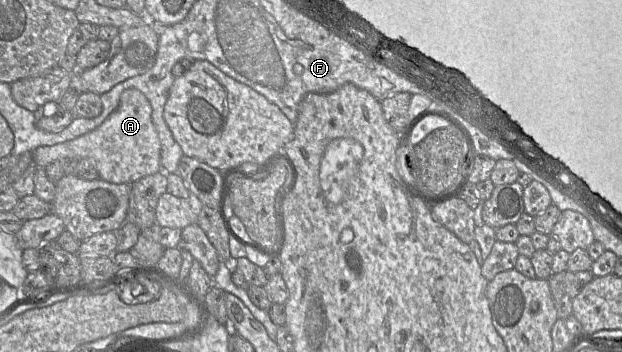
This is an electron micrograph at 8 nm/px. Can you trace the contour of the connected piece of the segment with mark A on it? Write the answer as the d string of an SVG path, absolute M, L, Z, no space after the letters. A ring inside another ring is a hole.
M136 88L124 90L116 110L94 130L69 141L37 147L31 154L37 168L45 168L56 160L90 159L100 179L113 184L133 184L162 170L161 142L152 121L152 106L145 94Z

